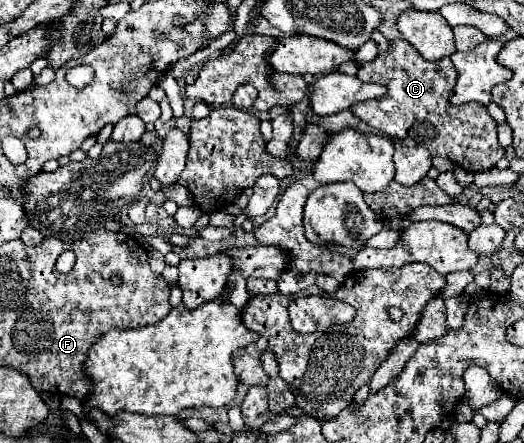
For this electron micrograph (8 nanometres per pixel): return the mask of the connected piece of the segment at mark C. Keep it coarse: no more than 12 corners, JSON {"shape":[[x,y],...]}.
{"shape":[[403,39],[361,63],[387,85],[351,111],[431,157],[489,171],[505,155],[481,103],[451,105],[457,69]]}

